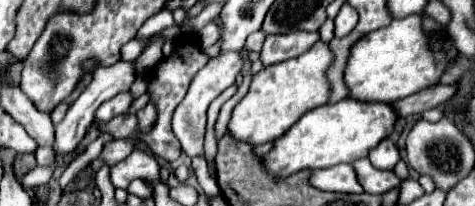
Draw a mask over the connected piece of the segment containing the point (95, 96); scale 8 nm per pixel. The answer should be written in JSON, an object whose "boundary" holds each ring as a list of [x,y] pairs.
{"boundary":[[[116,62],[114,66],[108,68],[96,68],[94,70],[94,80],[90,82],[90,86],[78,96],[78,100],[70,106],[70,110],[66,112],[66,118],[56,126],[56,154],[64,154],[64,152],[72,152],[80,140],[84,138],[88,126],[94,122],[94,112],[98,110],[98,106],[110,98],[114,98],[120,92],[128,92],[130,84],[134,82],[134,64],[132,62]]]}

